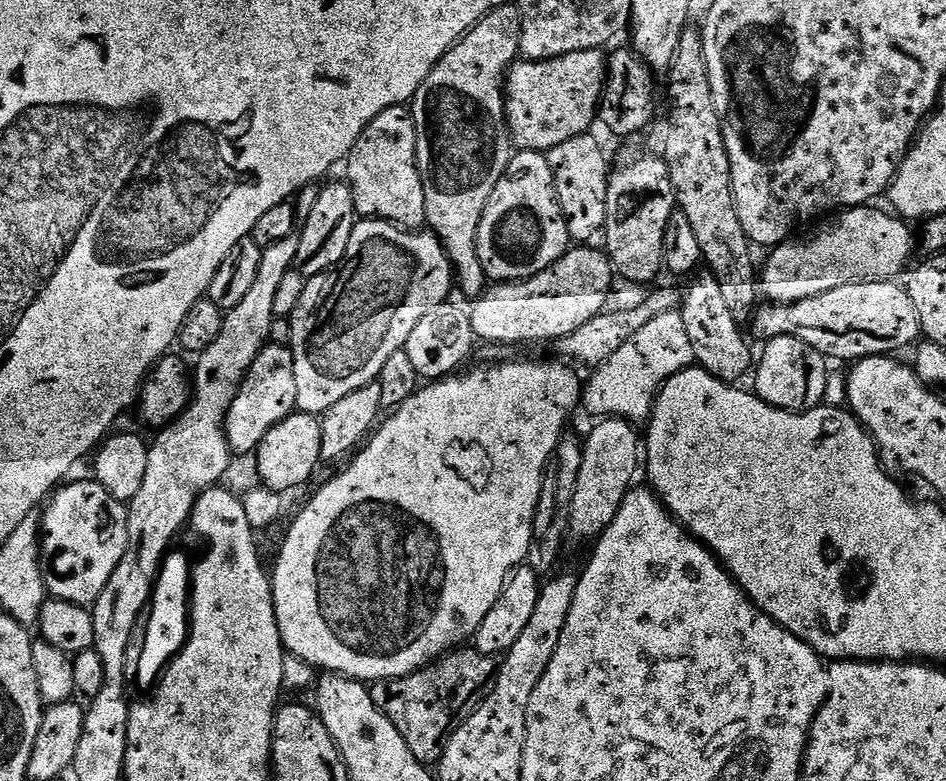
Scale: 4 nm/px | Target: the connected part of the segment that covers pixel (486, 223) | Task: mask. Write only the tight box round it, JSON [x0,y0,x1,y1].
[478,151,570,282]

